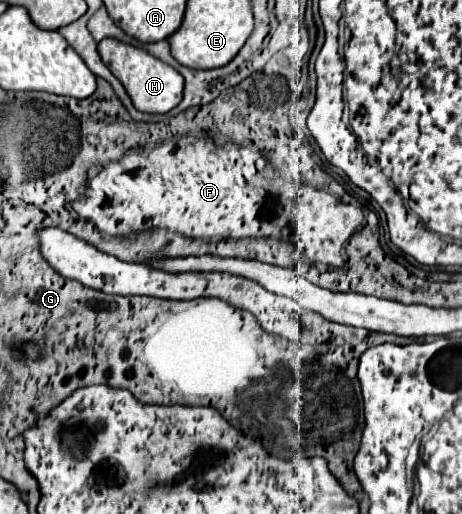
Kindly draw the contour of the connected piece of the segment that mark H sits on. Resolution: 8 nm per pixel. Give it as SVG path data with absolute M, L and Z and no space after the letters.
M108 37L98 43L98 53L102 61L112 69L112 73L126 85L128 95L132 97L132 103L136 105L136 109L146 113L168 113L182 101L182 95L184 95L182 75L168 63L150 55L148 51Z

